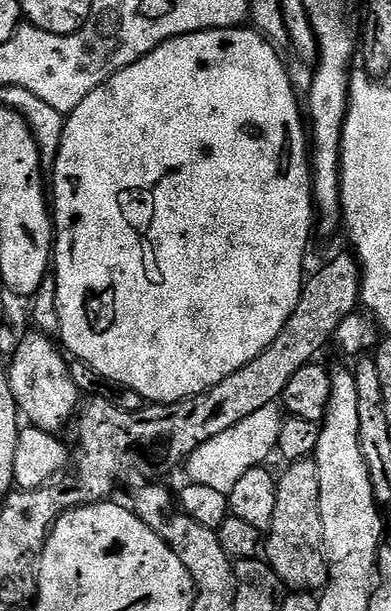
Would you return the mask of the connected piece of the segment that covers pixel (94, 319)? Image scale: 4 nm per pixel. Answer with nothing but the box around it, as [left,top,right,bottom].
[53,26,316,404]

